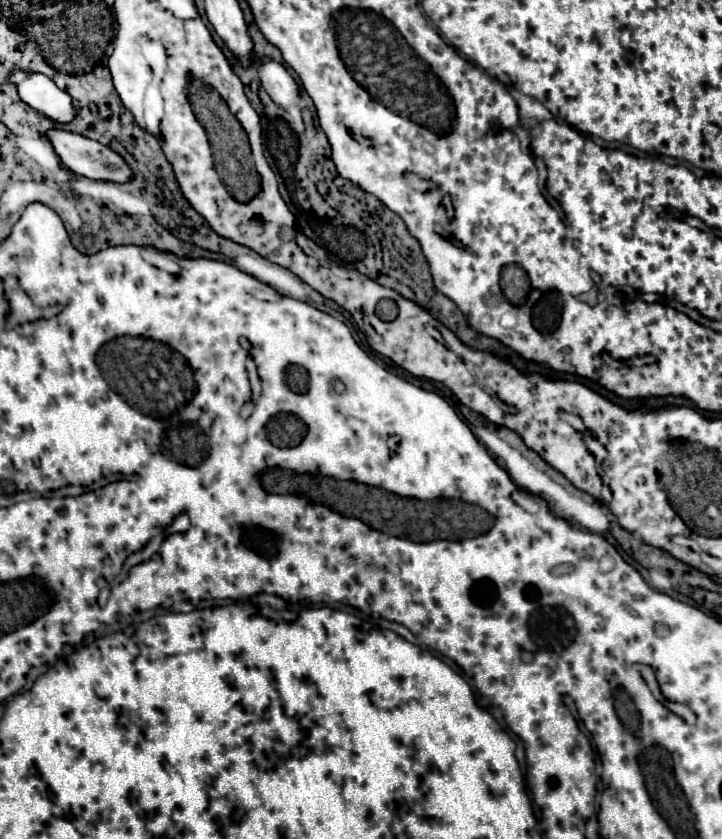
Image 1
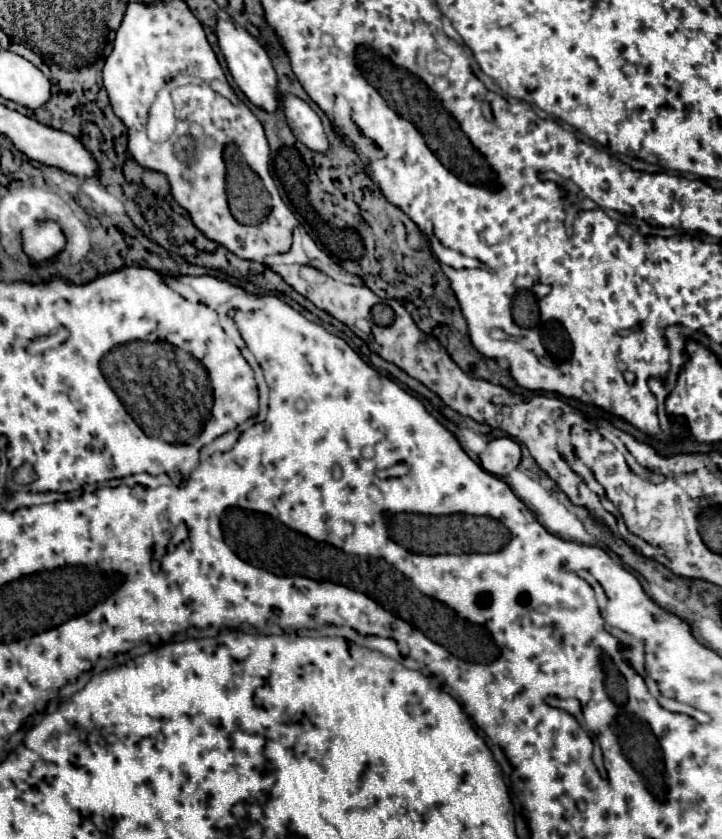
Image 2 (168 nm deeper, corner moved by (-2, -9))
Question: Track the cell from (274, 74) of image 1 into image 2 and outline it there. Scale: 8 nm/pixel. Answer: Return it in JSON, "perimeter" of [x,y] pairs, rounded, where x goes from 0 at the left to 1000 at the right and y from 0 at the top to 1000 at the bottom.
{"perimeter":[[[407,113],[393,116],[391,128],[393,128],[396,142],[399,142],[399,149],[402,149],[404,159],[407,159],[407,163],[416,170],[421,170],[427,178],[432,178],[438,182],[452,182],[457,170],[452,166],[446,144],[432,132],[432,128],[424,120],[418,120],[418,118],[407,116]]]}

